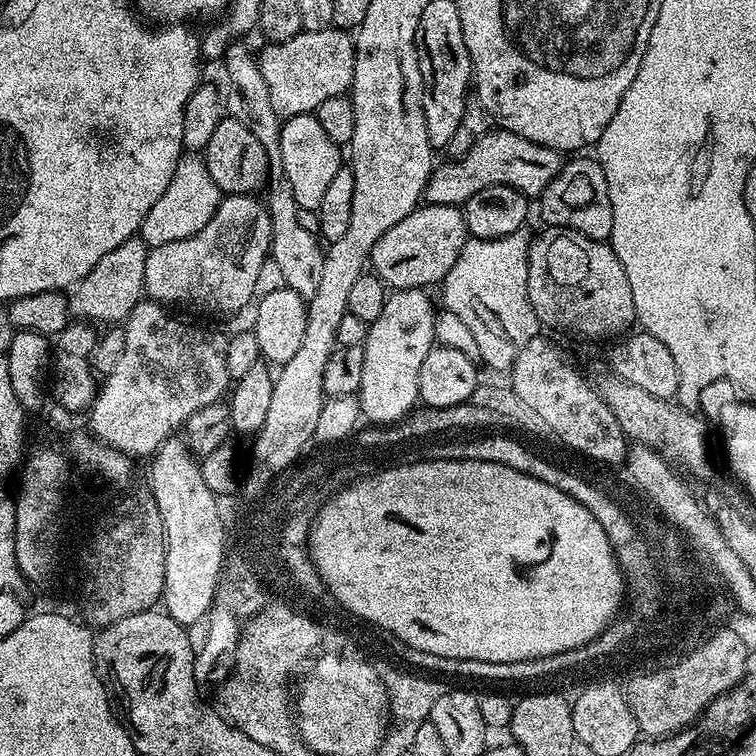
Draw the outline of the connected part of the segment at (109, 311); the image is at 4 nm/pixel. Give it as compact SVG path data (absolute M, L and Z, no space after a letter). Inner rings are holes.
M140 238L122 242L122 246L110 250L110 254L98 261L98 266L86 274L67 293L68 311L77 321L87 322L93 326L116 324L127 321L130 310L145 299L146 260L149 246Z

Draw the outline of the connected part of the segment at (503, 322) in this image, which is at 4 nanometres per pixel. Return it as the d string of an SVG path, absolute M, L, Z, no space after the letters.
M527 227L493 240L469 238L458 254L458 262L444 275L443 307L458 314L480 347L480 360L507 373L522 346L541 331L542 325L527 297L528 251L533 237Z

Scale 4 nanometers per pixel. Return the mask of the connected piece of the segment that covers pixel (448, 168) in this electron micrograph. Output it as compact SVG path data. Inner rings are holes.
M490 130L466 155L452 158L449 164L437 163L433 167L423 199L430 204L454 204L462 206L478 190L486 190L486 186L510 186L529 198L539 198L550 186L550 182L560 173L562 167L561 153L552 148L542 146L538 142L530 142L513 132Z

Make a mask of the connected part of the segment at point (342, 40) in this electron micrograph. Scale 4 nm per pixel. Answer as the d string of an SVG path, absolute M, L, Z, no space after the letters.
M333 26L313 32L302 30L286 42L268 42L263 46L258 52L262 78L270 90L270 106L282 118L315 113L326 98L343 96L351 89L356 46L345 29Z

